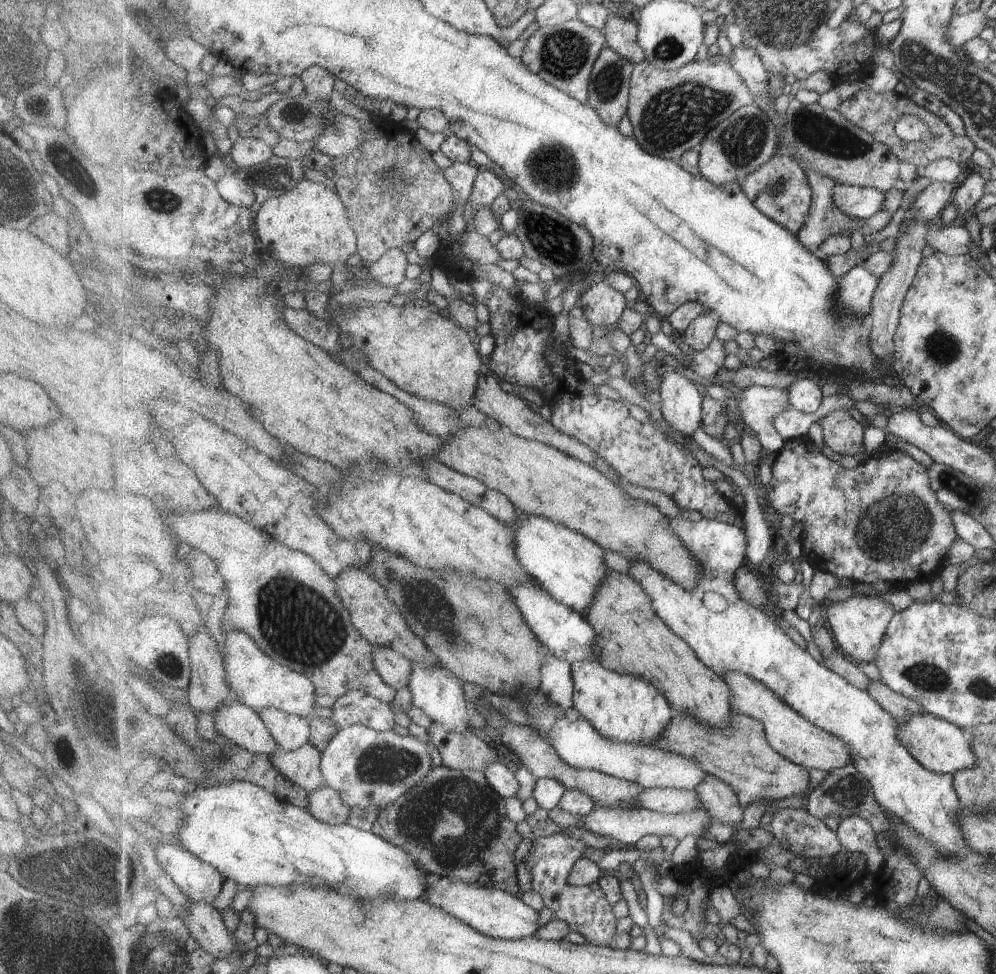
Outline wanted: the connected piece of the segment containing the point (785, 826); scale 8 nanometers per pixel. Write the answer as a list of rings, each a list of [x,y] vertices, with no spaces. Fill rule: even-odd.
[[[781,809],[773,816],[769,826],[772,834],[780,846],[786,847],[797,855],[805,858],[831,857],[840,854],[845,848],[840,844],[838,835],[825,826],[825,822],[814,818],[808,811],[803,809]]]

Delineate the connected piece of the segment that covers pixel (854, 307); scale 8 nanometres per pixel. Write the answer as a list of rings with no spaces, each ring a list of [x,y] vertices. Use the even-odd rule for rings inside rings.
[[[864,265],[855,266],[843,279],[839,292],[839,305],[851,315],[865,318],[872,310],[874,297],[878,292],[880,277]]]

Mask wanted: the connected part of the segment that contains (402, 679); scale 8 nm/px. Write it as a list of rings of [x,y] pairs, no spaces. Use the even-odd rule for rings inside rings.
[[[373,646],[374,664],[382,678],[396,690],[409,686],[414,662],[392,649]]]

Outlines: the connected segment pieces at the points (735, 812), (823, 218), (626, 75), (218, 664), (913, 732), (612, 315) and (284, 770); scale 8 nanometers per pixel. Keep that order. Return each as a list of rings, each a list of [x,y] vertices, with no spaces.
[[[708,774],[696,792],[703,806],[714,817],[714,822],[735,824],[741,828],[744,808],[739,804],[735,790],[727,782]]]
[[[813,167],[807,169],[806,174],[809,177],[810,186],[814,192],[814,205],[806,226],[803,226],[803,229],[796,236],[799,238],[799,241],[802,244],[805,244],[812,252],[817,253],[817,250],[819,250],[824,241],[836,233],[846,231],[853,234],[853,236],[863,236],[865,233],[870,235],[881,231],[883,228],[887,228],[887,226],[891,224],[893,213],[888,212],[887,210],[880,211],[867,220],[849,217],[834,203],[834,189],[838,183],[831,176],[828,176],[828,174],[824,174]]]
[[[608,46],[595,62],[587,104],[599,112],[606,124],[619,126],[623,116],[628,115],[634,66]]]
[[[201,625],[190,640],[190,662],[192,674],[190,675],[190,686],[188,692],[188,704],[194,710],[213,714],[221,702],[231,699],[231,690],[226,680],[226,668],[224,656],[219,652],[217,640],[209,634],[207,626]]]
[[[920,713],[906,715],[897,719],[897,722],[898,736],[902,744],[914,754],[920,764],[932,772],[954,776],[959,770],[975,767],[978,762],[970,734],[950,721],[928,713]]]
[[[604,281],[589,287],[577,301],[593,325],[611,325],[622,320],[623,314],[631,306],[623,293],[607,285]]]
[[[308,744],[291,751],[279,746],[271,761],[284,778],[309,794],[327,785],[322,774],[322,753],[314,745]]]

